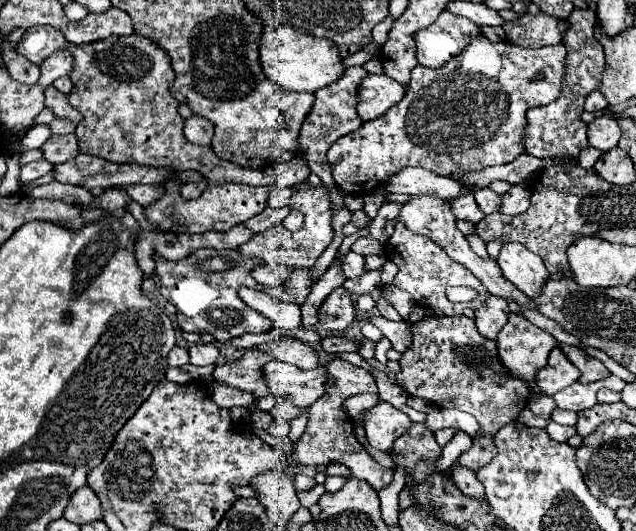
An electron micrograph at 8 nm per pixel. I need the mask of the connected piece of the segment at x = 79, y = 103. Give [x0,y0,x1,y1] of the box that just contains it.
[19,25,275,199]

